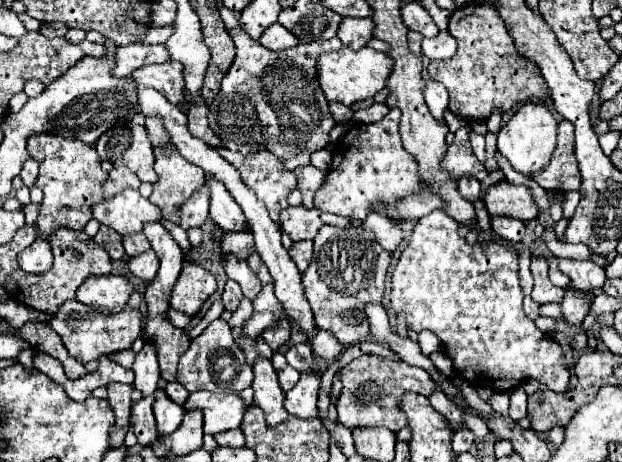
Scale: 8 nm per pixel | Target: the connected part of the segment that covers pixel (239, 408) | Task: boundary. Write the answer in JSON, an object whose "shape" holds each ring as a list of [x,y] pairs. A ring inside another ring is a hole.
{"shape":[[[199,390],[189,394],[185,410],[201,410],[205,416],[205,434],[217,434],[223,430],[239,428],[247,406],[239,394],[211,394]]]}

